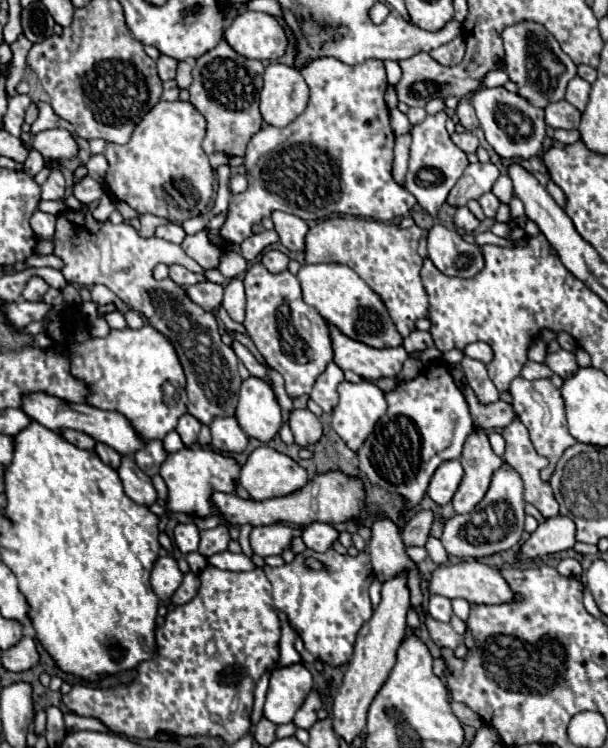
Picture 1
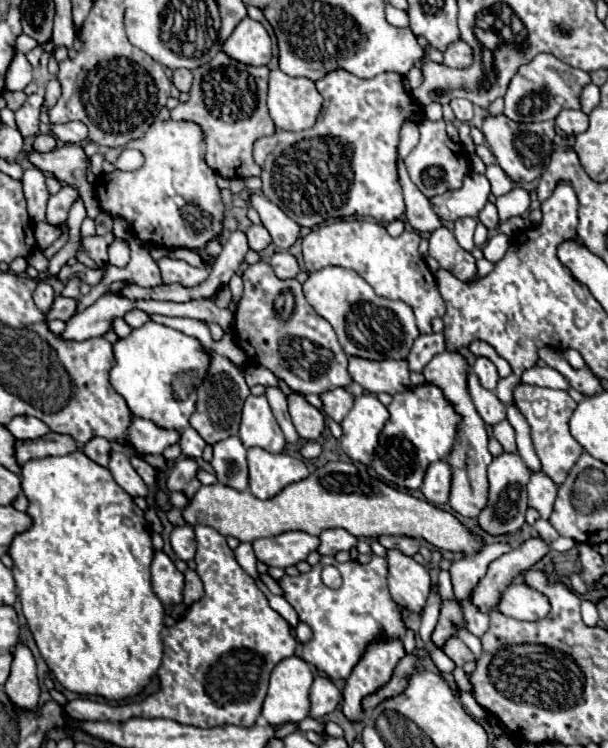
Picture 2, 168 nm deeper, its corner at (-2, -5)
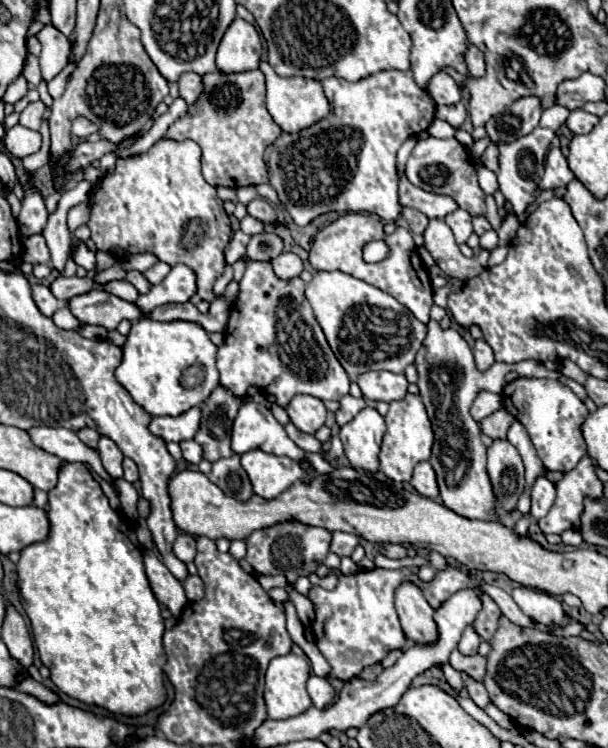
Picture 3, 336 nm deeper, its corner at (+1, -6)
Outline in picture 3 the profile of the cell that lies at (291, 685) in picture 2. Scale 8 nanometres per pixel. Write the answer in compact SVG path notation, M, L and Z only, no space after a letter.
M293 652L271 660L265 674L265 704L269 718L281 720L307 712L311 706L311 698L305 690L307 678L309 662Z

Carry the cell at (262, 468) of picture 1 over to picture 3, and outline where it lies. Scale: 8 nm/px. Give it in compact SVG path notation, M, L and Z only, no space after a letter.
M249 450L241 454L241 466L249 474L253 492L267 500L287 490L305 474L295 460L287 456L271 456L261 450Z

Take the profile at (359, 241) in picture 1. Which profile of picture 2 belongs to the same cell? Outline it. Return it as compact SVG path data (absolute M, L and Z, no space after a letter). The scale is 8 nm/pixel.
M329 219L312 228L302 241L308 271L330 265L354 269L378 295L408 303L414 309L420 333L432 333L432 319L444 317L446 307L440 299L434 275L418 253L418 245L420 235L416 231L404 231L400 237L392 237L386 227L374 219Z

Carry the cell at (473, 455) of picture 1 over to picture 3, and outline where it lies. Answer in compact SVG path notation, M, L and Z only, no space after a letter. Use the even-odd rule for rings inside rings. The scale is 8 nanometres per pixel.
M437 322L427 324L427 338L423 340L421 350L417 352L415 360L419 372L419 394L427 406L435 444L431 466L437 474L441 500L447 508L457 512L459 516L473 518L473 520L493 520L495 516L495 498L491 490L491 482L485 470L485 444L481 442L481 426L469 414L469 408L481 388L502 394L505 388L505 374L517 371L520 377L559 379L559 370L549 371L544 364L535 360L525 360L517 364L493 364L487 372L477 372L473 362L473 352L467 342L459 336L457 330L447 328L441 330ZM520 370L520 372L519 372ZM443 390L451 390L451 398L443 402Z

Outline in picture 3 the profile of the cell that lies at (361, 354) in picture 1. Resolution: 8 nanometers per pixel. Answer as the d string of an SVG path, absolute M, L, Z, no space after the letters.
M363 372L355 380L363 392L365 398L369 400L383 400L383 402L393 402L401 400L407 394L407 378L405 374L393 374L393 372Z

